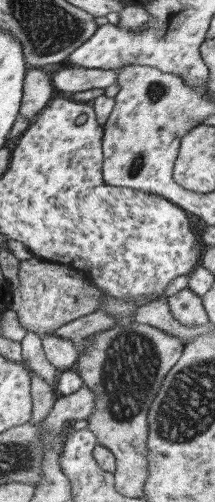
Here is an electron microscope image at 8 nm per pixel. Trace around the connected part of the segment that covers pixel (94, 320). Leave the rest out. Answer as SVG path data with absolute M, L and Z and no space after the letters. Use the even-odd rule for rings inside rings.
M94 311L66 323L64 326L57 328L50 335L56 335L71 341L76 339L85 338L88 336L101 333L105 330L110 330L116 324L116 319L107 312Z

